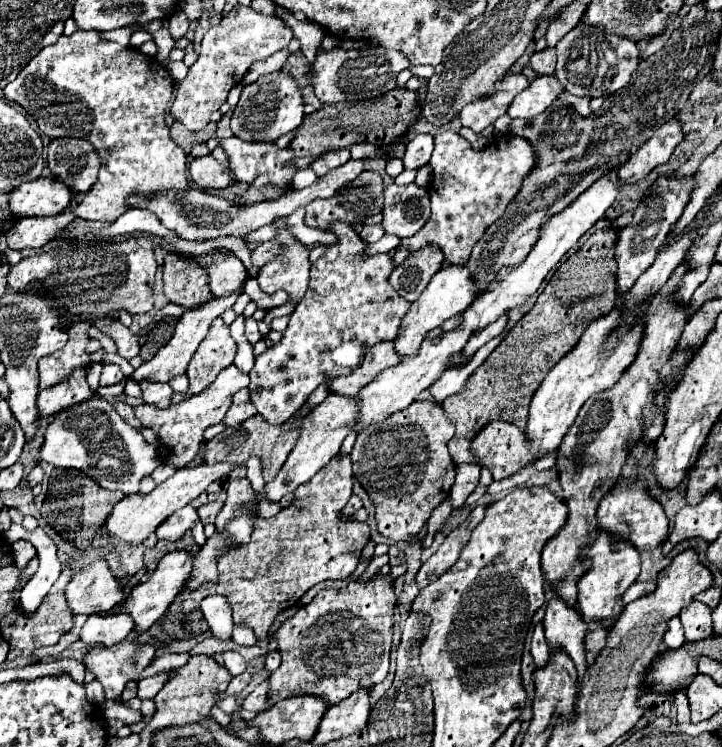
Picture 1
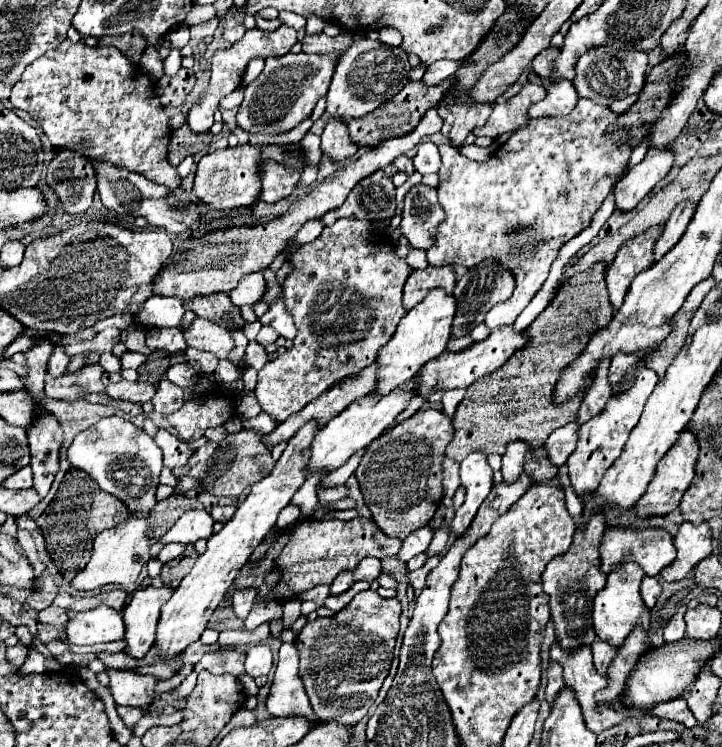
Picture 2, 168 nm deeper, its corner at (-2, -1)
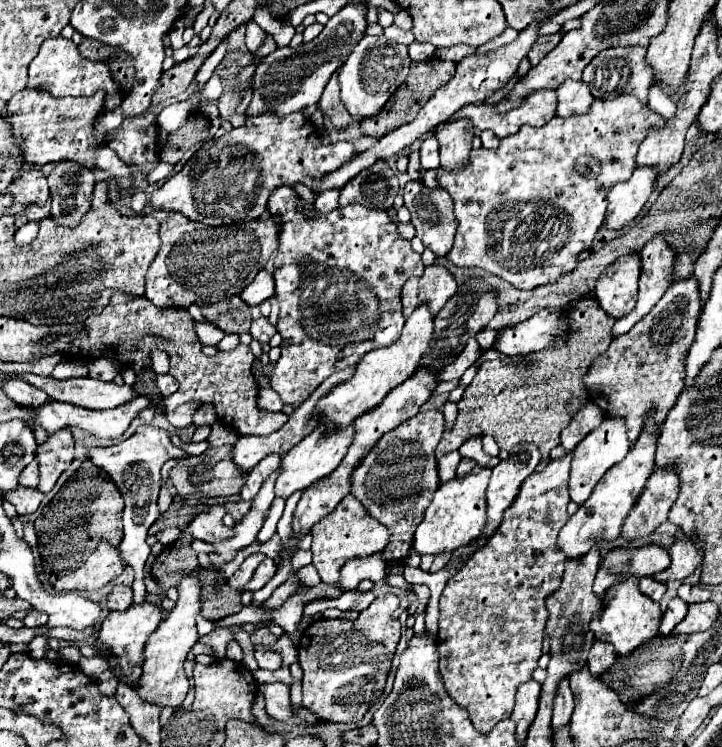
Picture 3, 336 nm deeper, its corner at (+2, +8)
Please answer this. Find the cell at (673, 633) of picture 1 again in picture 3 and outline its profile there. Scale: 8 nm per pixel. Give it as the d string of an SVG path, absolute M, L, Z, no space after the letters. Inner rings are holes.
M673 598L673 600L667 604L667 610L665 610L665 614L663 614L661 628L659 628L661 636L669 636L669 634L673 632L673 628L685 618L687 608L689 608L689 604L683 602L681 598Z

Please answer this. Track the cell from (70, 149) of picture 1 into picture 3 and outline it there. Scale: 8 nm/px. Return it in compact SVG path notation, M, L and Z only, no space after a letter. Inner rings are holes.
M59 162L49 174L51 218L59 226L79 226L85 212L91 210L95 176L77 162Z

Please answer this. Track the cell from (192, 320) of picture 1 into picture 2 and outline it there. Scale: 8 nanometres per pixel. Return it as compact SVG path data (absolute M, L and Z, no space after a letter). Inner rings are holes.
M121 379L119 383L109 385L105 393L113 399L125 399L125 401L131 401L131 403L145 403L155 395L155 389L157 389L157 383Z

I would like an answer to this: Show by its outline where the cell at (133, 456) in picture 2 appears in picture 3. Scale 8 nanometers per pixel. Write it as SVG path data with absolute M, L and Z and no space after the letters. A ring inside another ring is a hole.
M139 426L137 432L129 440L117 446L91 448L91 462L113 478L113 482L117 484L117 488L121 490L125 498L125 504L127 504L127 508L123 510L125 536L123 536L123 542L119 544L119 552L125 566L135 566L135 572L143 570L145 560L151 554L151 546L147 544L147 530L159 518L159 508L157 508L157 496L161 488L159 470L167 460L171 458L179 460L185 456L187 456L185 450L173 446L169 432L155 426Z

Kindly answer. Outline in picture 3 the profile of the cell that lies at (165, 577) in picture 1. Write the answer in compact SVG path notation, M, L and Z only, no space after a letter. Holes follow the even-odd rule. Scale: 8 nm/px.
M145 602L141 606L133 604L129 610L125 610L125 612L111 612L105 618L105 622L103 622L103 626L99 630L99 636L97 636L93 646L95 646L95 650L97 650L97 654L101 658L111 660L111 666L121 668L119 670L121 674L117 676L121 682L135 686L135 682L139 680L145 642L149 640L149 634L153 634L153 630L157 630L159 622L161 622L161 612L151 602Z

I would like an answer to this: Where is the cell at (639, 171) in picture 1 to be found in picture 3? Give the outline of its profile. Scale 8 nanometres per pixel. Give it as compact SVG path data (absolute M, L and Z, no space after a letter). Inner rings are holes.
M635 168L633 176L627 182L615 184L609 192L609 208L603 222L607 230L621 230L633 222L643 210L647 198L653 192L653 182L657 172L651 168Z

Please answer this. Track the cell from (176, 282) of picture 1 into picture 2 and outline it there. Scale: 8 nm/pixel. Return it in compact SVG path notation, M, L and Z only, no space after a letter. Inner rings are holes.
M227 293L199 295L197 299L189 299L189 303L183 303L183 307L193 311L197 317L203 317L217 325L223 325L225 329L235 329L235 327L245 325L239 309L231 303Z

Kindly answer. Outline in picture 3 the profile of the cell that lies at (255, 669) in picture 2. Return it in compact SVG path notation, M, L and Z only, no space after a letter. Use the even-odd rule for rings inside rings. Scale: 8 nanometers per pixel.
M257 650L255 660L263 670L279 670L281 668L281 654L275 650Z

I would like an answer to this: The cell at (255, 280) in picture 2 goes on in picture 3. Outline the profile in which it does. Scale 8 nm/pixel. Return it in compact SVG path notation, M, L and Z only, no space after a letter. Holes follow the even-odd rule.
M259 270L259 274L255 276L255 280L241 292L241 298L249 306L257 306L257 304L269 300L273 294L275 294L273 276L267 270Z

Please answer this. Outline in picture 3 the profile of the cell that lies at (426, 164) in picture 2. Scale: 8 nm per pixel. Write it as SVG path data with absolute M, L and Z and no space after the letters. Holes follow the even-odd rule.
M429 136L421 146L421 166L423 168L439 166L439 142L435 136Z

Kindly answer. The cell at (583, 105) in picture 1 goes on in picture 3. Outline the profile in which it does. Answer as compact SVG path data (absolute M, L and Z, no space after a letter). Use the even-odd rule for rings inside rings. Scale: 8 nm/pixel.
M627 94L627 96L617 96L613 100L595 100L589 114L571 116L571 118L559 118L559 116L555 116L551 122L547 122L541 128L523 126L517 134L503 138L501 140L501 146L497 150L485 150L485 148L473 150L471 152L471 164L465 166L465 168L461 168L461 170L447 172L443 168L437 168L439 184L441 184L441 188L445 188L451 194L451 198L455 202L455 216L457 216L457 222L459 222L457 236L455 236L455 246L447 254L447 260L451 260L459 268L483 268L487 274L497 276L501 280L507 280L509 284L513 284L515 288L521 288L521 290L535 290L537 286L555 282L557 278L569 274L577 266L577 260L579 260L577 256L583 250L591 248L591 242L593 242L597 230L601 228L601 224L605 220L607 194L609 194L609 190L617 182L629 180L633 170L635 170L635 154L637 154L637 148L645 140L645 136L649 134L649 130L653 130L653 128L659 128L659 130L665 128L665 120L659 114L655 114L647 104L643 104L635 96L629 96Z

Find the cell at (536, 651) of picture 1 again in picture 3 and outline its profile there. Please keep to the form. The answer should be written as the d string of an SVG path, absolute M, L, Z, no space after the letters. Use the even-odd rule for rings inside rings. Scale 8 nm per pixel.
M561 682L559 692L555 696L555 706L553 706L553 730L565 726L571 720L575 702L573 702L573 694L569 690L569 682Z

